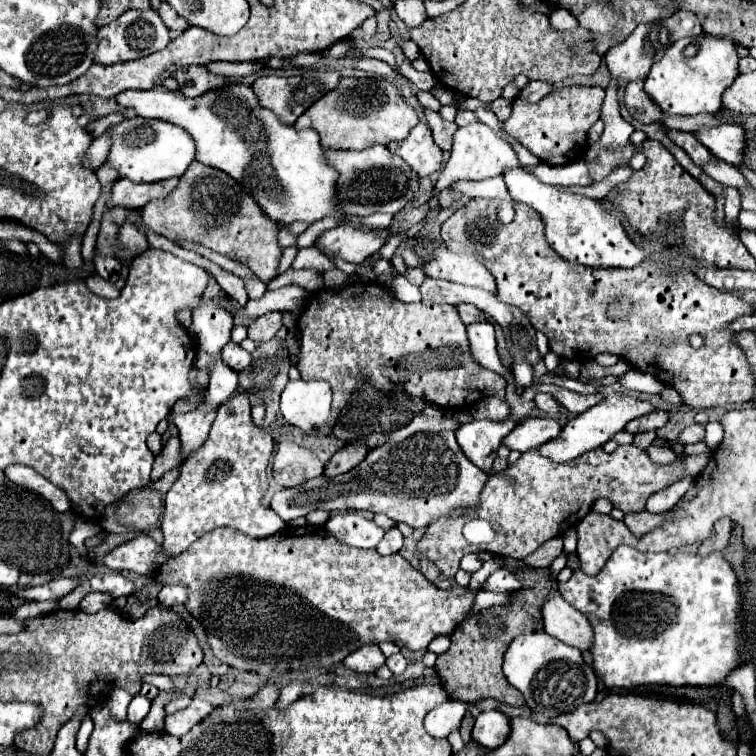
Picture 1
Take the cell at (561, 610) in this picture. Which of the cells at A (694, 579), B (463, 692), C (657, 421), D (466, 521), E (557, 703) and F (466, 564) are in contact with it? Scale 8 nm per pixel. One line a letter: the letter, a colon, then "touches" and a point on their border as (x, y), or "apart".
A: touches (581, 613)
B: touches (543, 604)
C: apart
D: apart
E: touches (562, 641)
F: apart

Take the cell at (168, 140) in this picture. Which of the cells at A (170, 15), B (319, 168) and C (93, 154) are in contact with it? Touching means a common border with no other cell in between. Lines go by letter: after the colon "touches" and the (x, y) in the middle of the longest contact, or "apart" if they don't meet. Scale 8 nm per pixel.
A: apart
B: touches (175, 125)
C: touches (110, 145)

